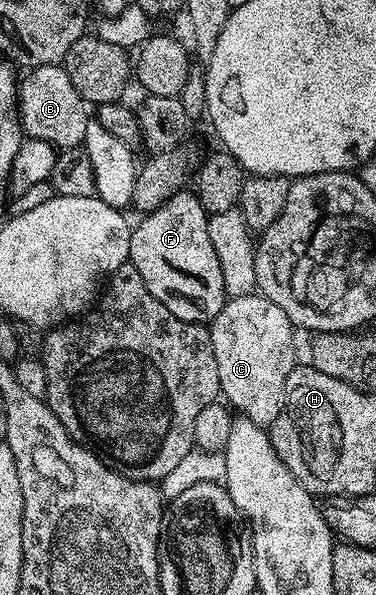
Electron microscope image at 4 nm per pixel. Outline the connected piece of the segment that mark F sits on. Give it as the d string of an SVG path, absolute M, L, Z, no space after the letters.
M180 189L141 221L132 228L129 257L151 297L167 305L177 319L208 324L221 312L227 296L223 269L219 269L219 257L211 246L211 233L207 233L209 215L196 194Z

